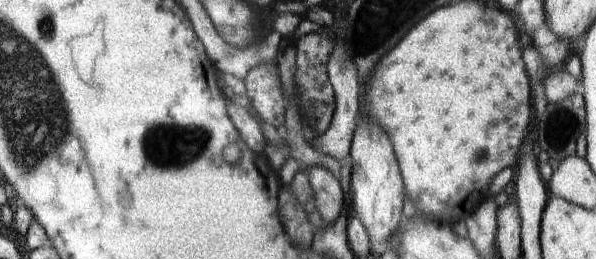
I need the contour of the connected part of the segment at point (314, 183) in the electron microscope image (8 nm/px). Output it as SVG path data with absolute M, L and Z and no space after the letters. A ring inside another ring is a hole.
M311 167L309 183L312 188L312 210L334 224L344 206L344 194L340 187L339 178L324 167Z

